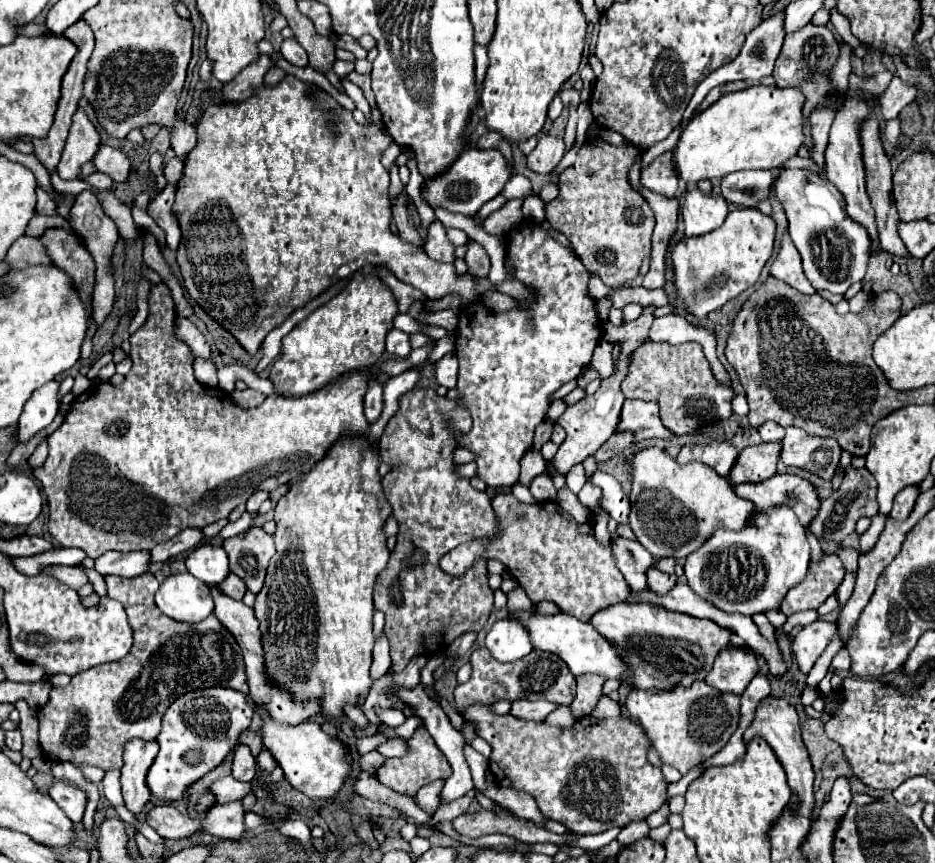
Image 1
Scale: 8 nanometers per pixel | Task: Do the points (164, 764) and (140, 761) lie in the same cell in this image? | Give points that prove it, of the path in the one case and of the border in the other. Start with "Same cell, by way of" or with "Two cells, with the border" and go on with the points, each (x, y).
Two cells, with the border (151, 797), (145, 779), (149, 767), (154, 763), (159, 752), (159, 744), (156, 739)

